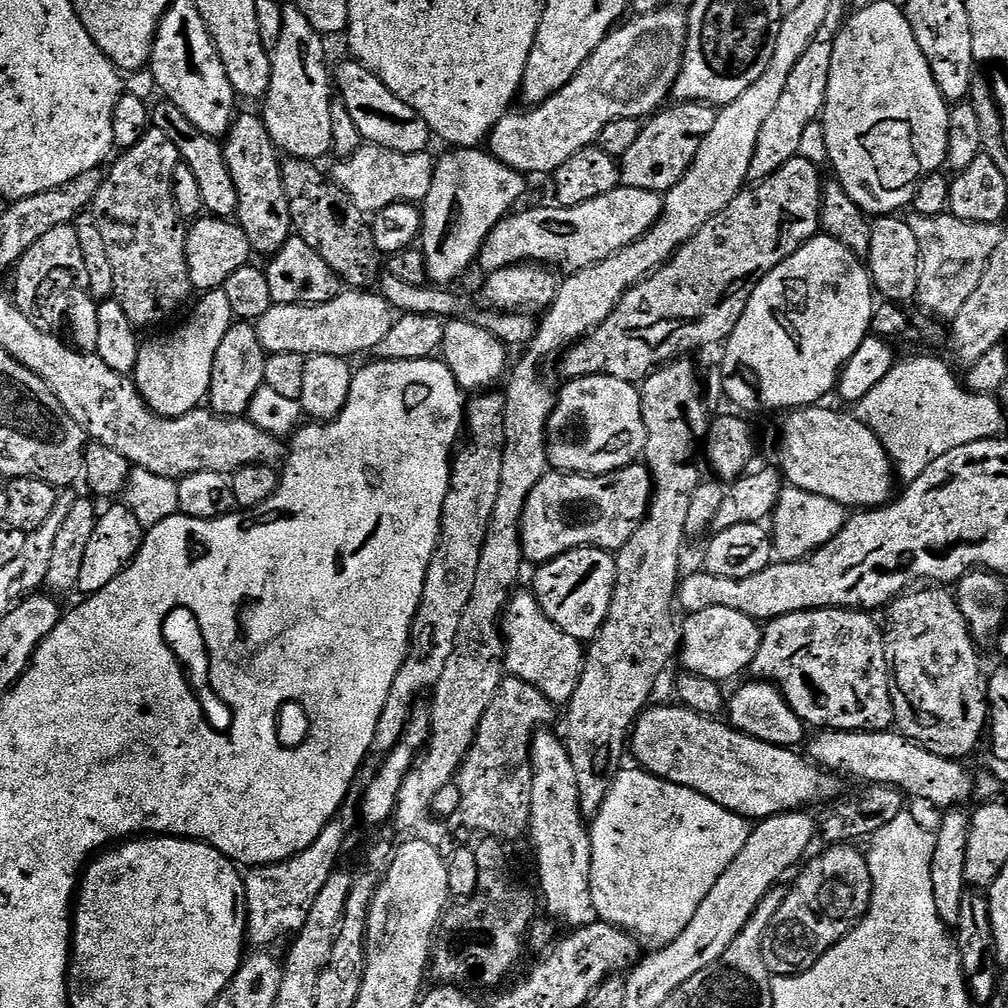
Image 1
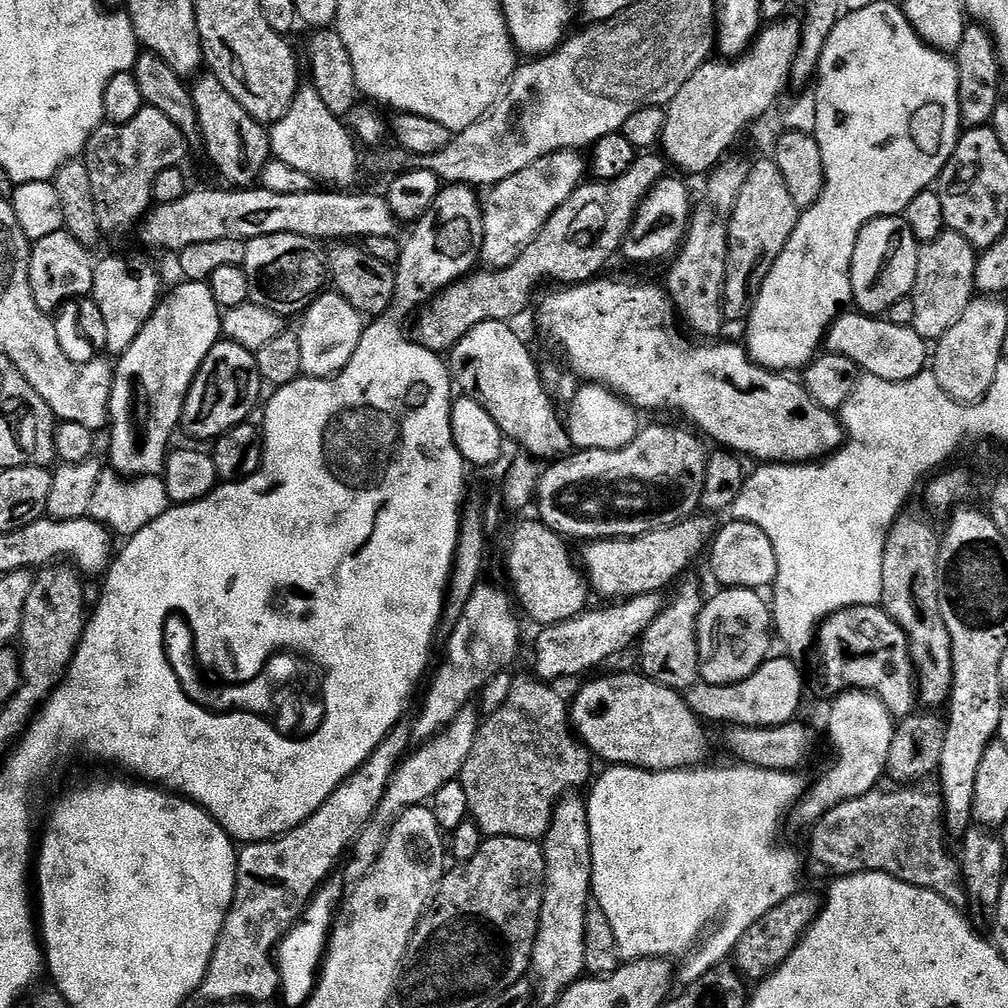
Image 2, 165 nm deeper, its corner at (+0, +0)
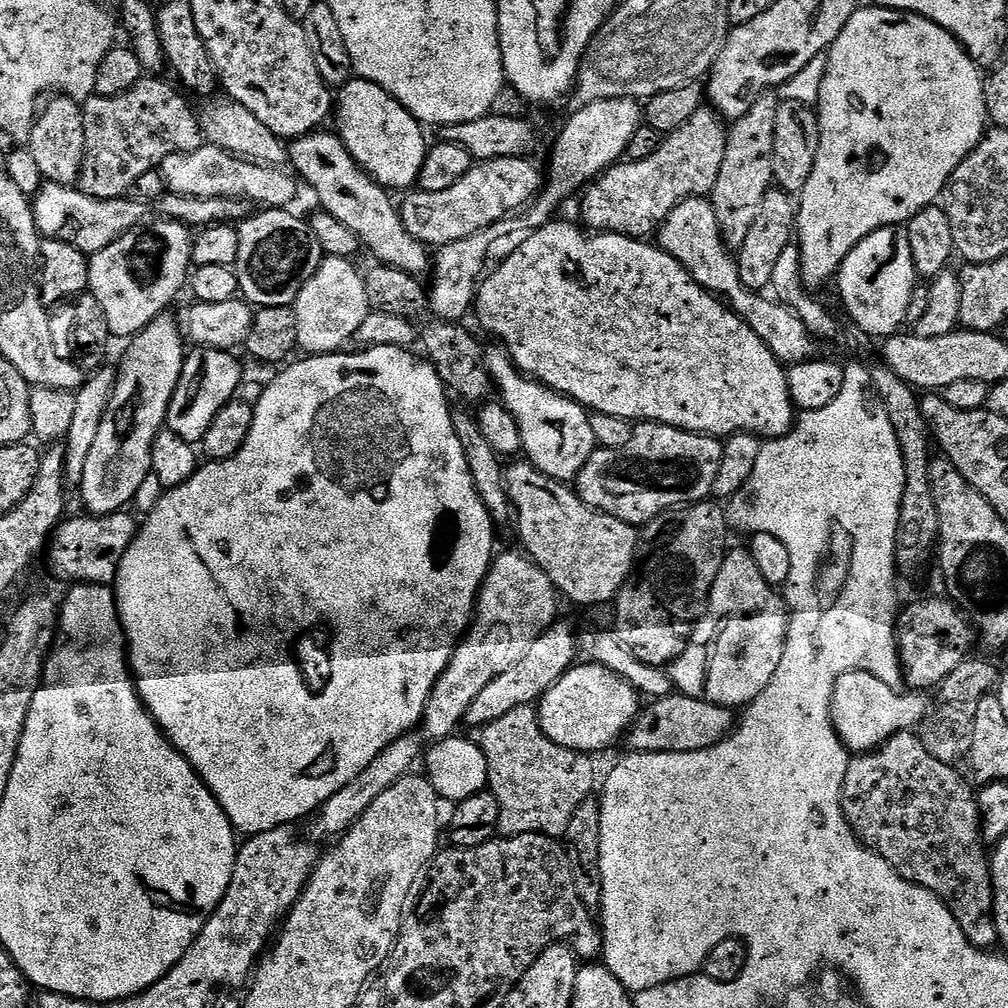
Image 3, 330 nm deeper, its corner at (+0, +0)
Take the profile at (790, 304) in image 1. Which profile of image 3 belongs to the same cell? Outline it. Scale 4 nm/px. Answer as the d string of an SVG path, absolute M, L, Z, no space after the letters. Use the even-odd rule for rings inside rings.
M861 6L846 22L842 34L833 42L827 53L828 65L825 77L822 79L820 100L814 105L814 111L820 117L820 141L818 154L814 158L814 170L810 174L810 182L806 182L804 191L798 196L798 211L796 213L796 236L801 250L801 274L809 289L820 288L828 279L835 277L840 270L840 264L874 230L907 225L924 208L933 207L943 197L944 187L954 170L978 146L983 138L986 125L989 123L986 102L984 101L985 77L968 51L948 33L945 28L930 22L925 16L913 12L900 12L896 8L881 8Z

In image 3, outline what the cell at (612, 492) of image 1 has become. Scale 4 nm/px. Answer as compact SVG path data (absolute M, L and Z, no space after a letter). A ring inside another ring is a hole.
M644 422L633 431L626 446L618 446L618 450L597 447L586 466L576 475L574 491L580 495L582 502L586 502L586 506L594 510L610 514L633 526L651 525L666 512L707 501L713 495L723 450L724 444L717 437L706 436L702 432L688 432L685 428L675 428L669 424Z

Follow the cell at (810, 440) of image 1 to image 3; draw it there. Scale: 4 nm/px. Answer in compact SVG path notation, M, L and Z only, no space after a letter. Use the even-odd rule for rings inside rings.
M556 223L543 224L529 235L532 236L529 240L524 240L521 244L519 241L512 251L503 257L502 262L497 263L500 265L497 266L496 273L492 277L489 275L476 293L474 312L480 315L481 326L486 331L500 336L499 343L507 348L512 363L521 372L531 376L533 380L539 380L560 395L577 400L593 413L620 416L629 422L669 424L675 428L685 428L688 432L702 432L706 436L717 438L729 438L736 433L751 433L759 438L775 438L784 436L792 430L794 405L790 398L785 365L776 359L775 354L764 345L762 338L758 338L756 331L746 321L741 320L731 307L721 303L707 288L696 284L692 275L675 258L647 239L613 232L591 232L579 223Z

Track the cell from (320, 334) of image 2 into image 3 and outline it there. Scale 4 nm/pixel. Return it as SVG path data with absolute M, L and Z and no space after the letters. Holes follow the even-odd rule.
M342 256L327 257L321 262L314 278L302 286L294 305L294 323L297 345L305 348L305 353L339 353L345 347L343 344L355 337L358 326L366 322L370 305L364 276L352 263L351 259Z

